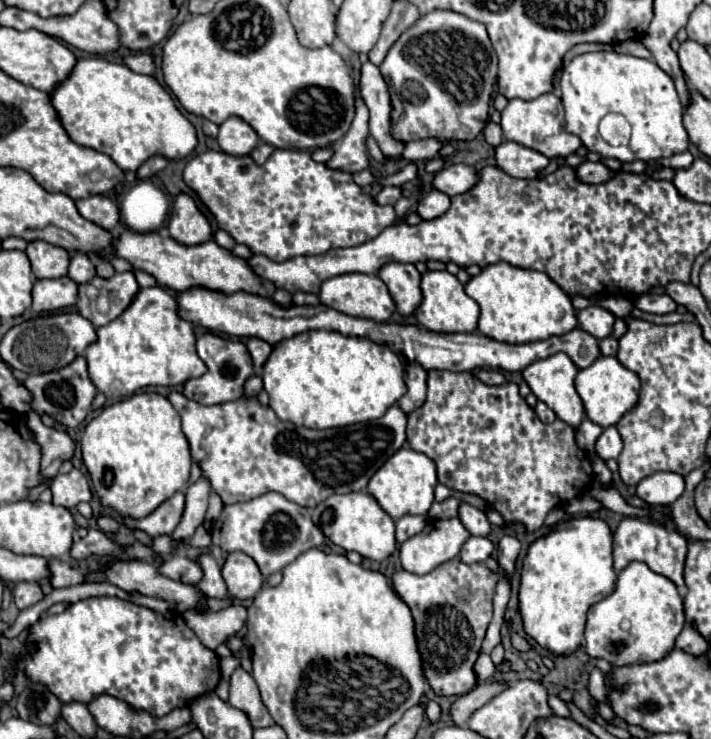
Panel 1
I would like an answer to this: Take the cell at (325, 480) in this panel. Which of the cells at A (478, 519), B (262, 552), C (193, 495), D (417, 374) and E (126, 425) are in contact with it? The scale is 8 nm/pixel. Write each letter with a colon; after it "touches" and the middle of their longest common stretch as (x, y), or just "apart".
A: apart
B: touches (274, 492)
C: touches (207, 481)
D: touches (401, 408)
E: touches (181, 427)

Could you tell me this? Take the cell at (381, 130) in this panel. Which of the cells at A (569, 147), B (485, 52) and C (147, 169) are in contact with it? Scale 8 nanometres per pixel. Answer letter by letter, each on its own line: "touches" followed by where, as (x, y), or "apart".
A: apart
B: touches (390, 109)
C: apart

